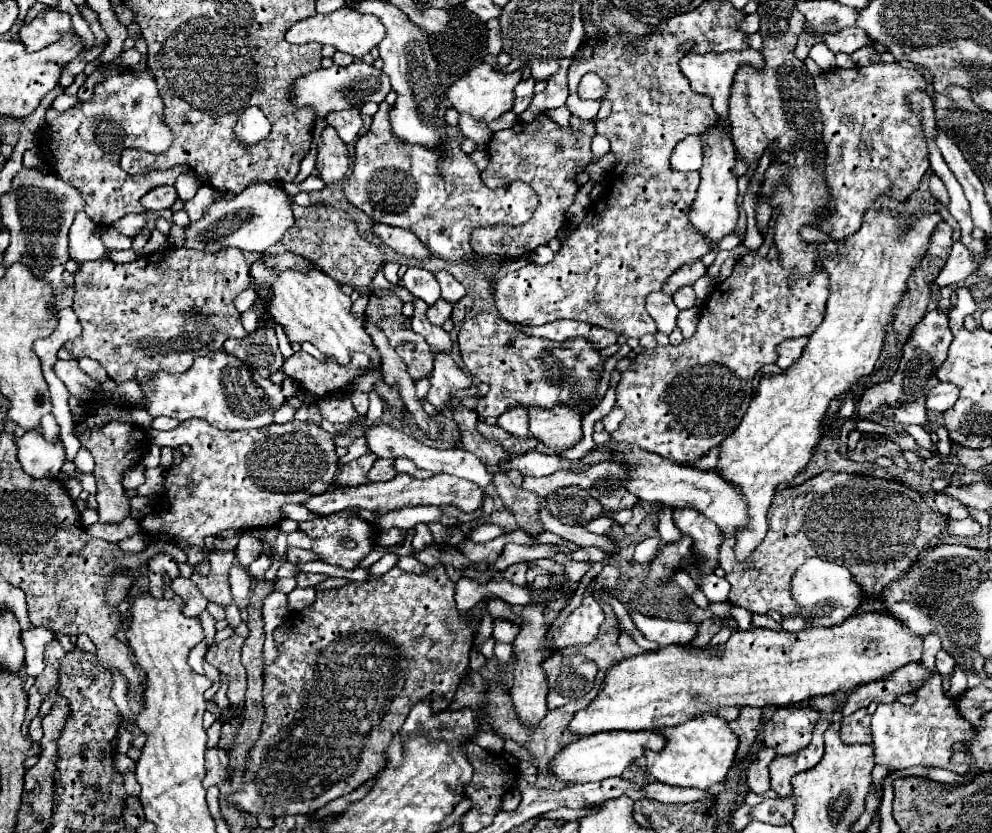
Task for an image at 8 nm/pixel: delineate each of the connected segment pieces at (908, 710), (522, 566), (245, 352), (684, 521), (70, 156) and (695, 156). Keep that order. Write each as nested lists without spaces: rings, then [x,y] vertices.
[[[935,632],[925,636],[923,644],[923,666],[929,670],[927,682],[915,692],[917,700],[911,706],[905,706],[901,702],[891,704],[879,704],[877,712],[871,720],[871,732],[873,732],[873,746],[875,746],[875,762],[887,766],[889,770],[909,768],[909,766],[939,766],[947,768],[949,758],[953,754],[951,746],[957,740],[973,740],[975,728],[969,720],[957,714],[957,708],[953,700],[949,700],[941,688],[941,674],[935,666],[935,654],[941,650],[941,640],[935,636]]]
[[[529,562],[513,564],[502,572],[502,577],[513,584],[523,587],[526,584],[526,571],[528,569]]]
[[[257,330],[255,336],[247,336],[243,340],[225,340],[223,350],[247,364],[267,364],[275,362],[275,370],[261,370],[265,378],[271,376],[271,372],[277,372],[283,366],[283,356],[277,348],[277,338],[273,330]]]
[[[675,508],[673,520],[679,532],[689,536],[693,542],[691,548],[699,574],[711,574],[719,566],[719,546],[723,542],[719,528],[705,516],[697,514],[693,508]]]
[[[125,70],[123,74],[109,72],[107,80],[95,86],[95,96],[91,102],[79,102],[67,112],[49,108],[45,116],[45,128],[39,134],[37,146],[49,160],[55,174],[79,188],[87,204],[87,216],[97,222],[97,226],[109,226],[127,214],[143,214],[145,208],[139,200],[151,188],[161,184],[171,186],[175,182],[175,176],[179,176],[181,172],[193,174],[187,166],[175,166],[167,172],[151,172],[151,176],[131,176],[119,166],[119,158],[125,148],[159,154],[171,146],[171,140],[173,134],[163,122],[163,100],[157,92],[153,76],[147,72],[133,74]]]
[[[687,136],[681,140],[671,154],[671,166],[681,172],[701,170],[703,164],[703,138],[701,136]]]

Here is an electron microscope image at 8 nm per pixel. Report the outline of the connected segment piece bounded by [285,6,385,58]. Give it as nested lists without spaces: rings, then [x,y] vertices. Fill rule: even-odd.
[[[343,6],[343,8],[339,8],[339,10],[331,12],[331,14],[315,14],[311,18],[307,18],[307,20],[301,20],[301,22],[293,24],[285,34],[285,40],[289,44],[307,44],[307,42],[331,44],[339,52],[361,58],[371,48],[375,48],[383,40],[383,36],[385,36],[385,28],[383,28],[379,18],[369,16],[369,14],[361,14],[361,12],[355,12],[353,8]]]

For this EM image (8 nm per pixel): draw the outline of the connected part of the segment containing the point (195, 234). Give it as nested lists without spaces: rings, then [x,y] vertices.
[[[255,182],[249,184],[241,194],[233,198],[215,200],[203,220],[187,226],[187,248],[197,248],[205,252],[217,252],[223,246],[233,246],[243,252],[265,252],[269,246],[277,244],[285,230],[295,224],[293,202],[283,186],[275,186],[271,182]]]

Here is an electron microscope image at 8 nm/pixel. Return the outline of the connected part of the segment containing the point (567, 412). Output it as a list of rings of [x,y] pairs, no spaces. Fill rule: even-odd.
[[[555,406],[551,410],[531,408],[529,430],[539,442],[555,452],[565,452],[581,440],[581,414],[567,406]]]

